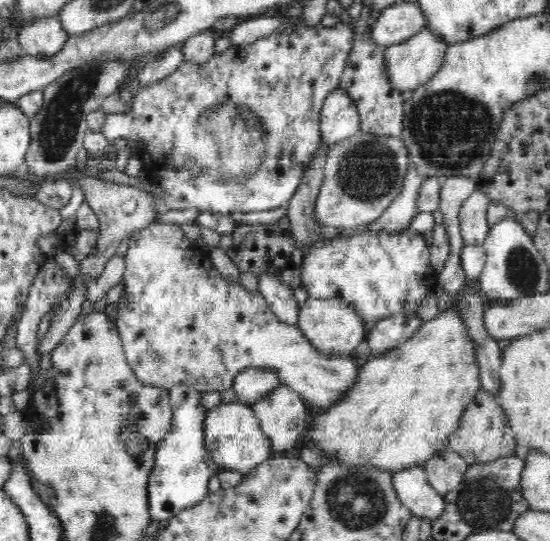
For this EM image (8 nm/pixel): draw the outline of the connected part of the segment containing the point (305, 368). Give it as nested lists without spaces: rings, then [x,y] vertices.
[[[155,222],[151,223],[149,227],[132,232],[129,237],[129,249],[125,252],[124,260],[126,270],[124,273],[123,287],[125,287],[125,290],[123,296],[115,305],[115,322],[118,326],[118,333],[121,336],[122,347],[125,350],[129,366],[132,368],[138,380],[144,385],[169,390],[177,384],[185,383],[202,390],[203,393],[212,391],[221,392],[232,388],[235,378],[237,378],[236,376],[246,368],[273,368],[279,372],[279,377],[282,378],[282,386],[287,386],[289,389],[295,390],[309,406],[320,411],[323,408],[337,406],[358,384],[358,376],[360,375],[359,364],[361,361],[355,359],[353,354],[325,353],[319,351],[319,349],[314,348],[313,344],[310,344],[309,337],[301,329],[279,322],[275,318],[270,304],[263,295],[257,291],[251,292],[251,290],[246,290],[238,282],[226,280],[212,264],[210,249],[206,248],[204,250],[195,241],[187,238],[179,225],[175,223],[162,224]]]

